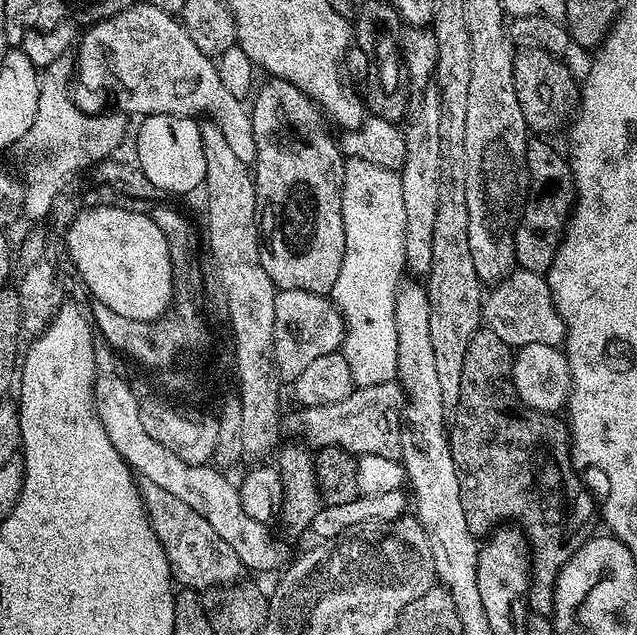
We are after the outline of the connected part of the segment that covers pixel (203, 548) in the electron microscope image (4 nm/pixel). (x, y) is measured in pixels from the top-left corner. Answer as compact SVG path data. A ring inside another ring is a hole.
M143 477L138 482L138 493L148 513L150 528L154 528L154 536L158 536L162 552L166 552L172 581L177 587L203 592L241 581L240 573L245 573L246 567L238 560L234 548L230 548L230 544L226 544L226 540L222 540L222 536L218 536L194 508L190 508L190 504Z

